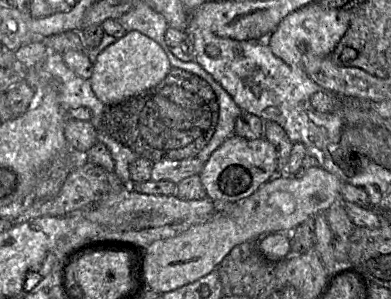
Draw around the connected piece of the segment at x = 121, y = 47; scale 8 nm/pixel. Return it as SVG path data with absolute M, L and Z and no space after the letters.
M129 31L99 54L89 79L97 98L104 105L112 105L156 86L171 69L160 44L139 31Z

